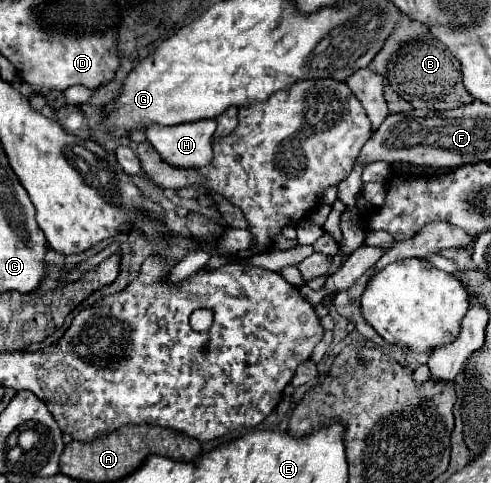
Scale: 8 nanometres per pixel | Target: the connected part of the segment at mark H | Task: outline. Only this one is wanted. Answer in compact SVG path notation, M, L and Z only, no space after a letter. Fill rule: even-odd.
M195 121L175 127L151 125L147 129L147 141L165 163L179 169L201 169L213 159L213 133L215 121Z

